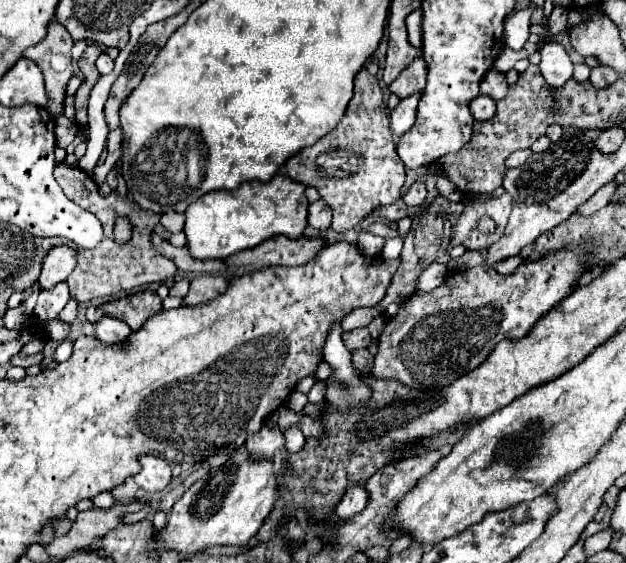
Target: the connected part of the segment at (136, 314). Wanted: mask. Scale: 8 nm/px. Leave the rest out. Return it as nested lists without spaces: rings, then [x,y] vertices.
[[[144,290],[144,292],[136,292],[130,294],[124,300],[116,300],[116,302],[106,302],[100,306],[104,310],[104,314],[114,316],[124,320],[132,330],[142,328],[142,324],[158,314],[162,310],[162,300],[156,292],[152,290]]]

